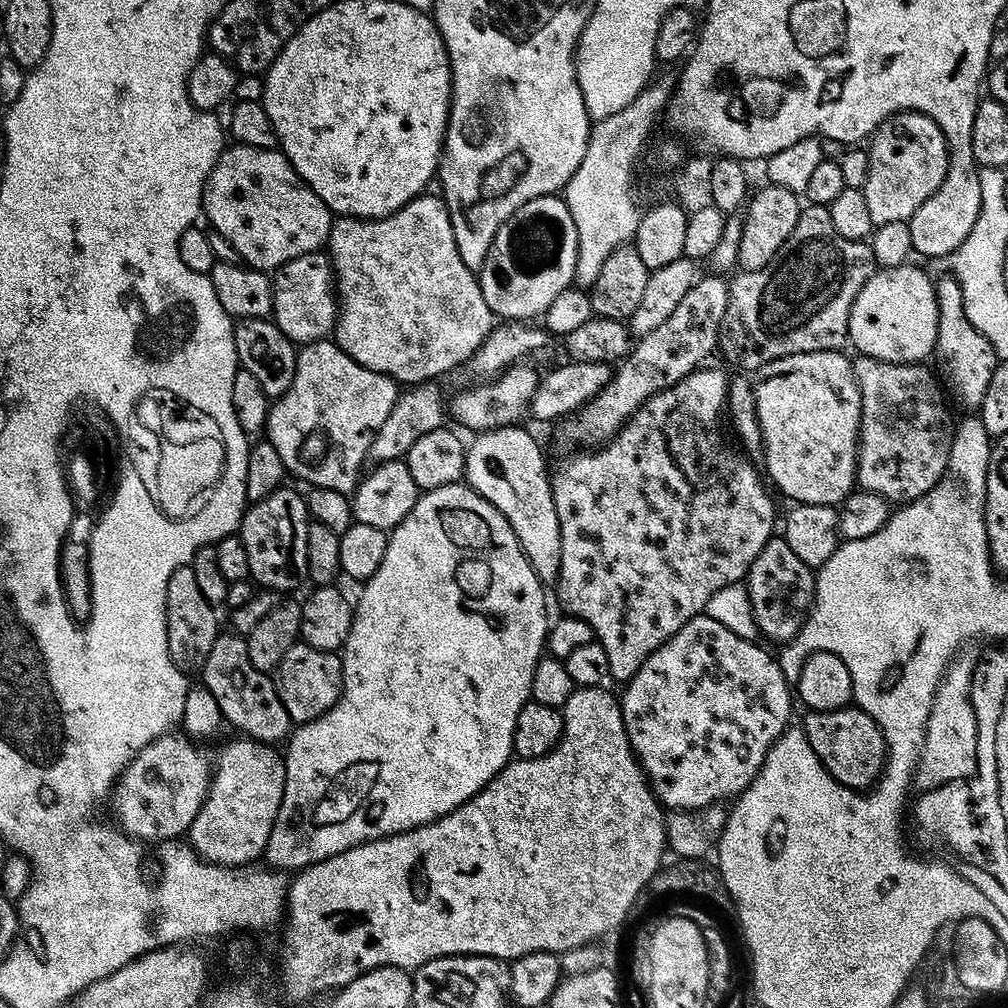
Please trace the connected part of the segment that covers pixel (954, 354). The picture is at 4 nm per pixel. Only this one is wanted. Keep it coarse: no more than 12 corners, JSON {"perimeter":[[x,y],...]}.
{"perimeter":[[935,281],[934,362],[951,403],[984,404],[998,361],[965,316],[960,283]]}

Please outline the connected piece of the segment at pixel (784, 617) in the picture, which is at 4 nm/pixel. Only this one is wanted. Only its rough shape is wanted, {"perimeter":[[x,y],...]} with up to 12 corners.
{"perimeter":[[773,537],[746,587],[759,635],[798,637],[815,573]]}

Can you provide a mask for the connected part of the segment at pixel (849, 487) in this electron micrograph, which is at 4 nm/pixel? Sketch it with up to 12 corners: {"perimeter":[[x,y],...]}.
{"perimeter":[[840,352],[755,381],[767,479],[793,505],[857,491],[862,400]]}

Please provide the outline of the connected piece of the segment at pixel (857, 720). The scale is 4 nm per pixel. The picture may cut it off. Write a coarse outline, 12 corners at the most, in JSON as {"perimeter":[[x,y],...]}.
{"perimeter":[[857,708],[802,727],[824,769],[863,793],[885,775],[879,727]]}

